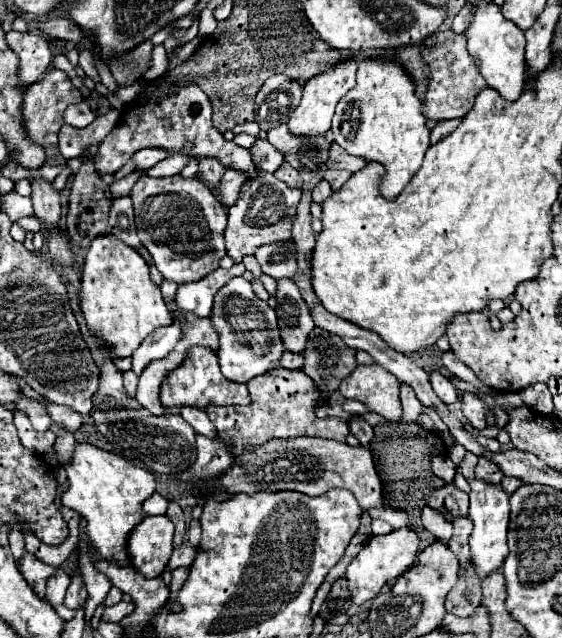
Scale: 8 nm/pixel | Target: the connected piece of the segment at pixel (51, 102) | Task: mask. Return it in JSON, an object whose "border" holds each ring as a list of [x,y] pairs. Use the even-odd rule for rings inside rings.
{"border":[[[57,68],[47,70],[43,80],[39,80],[39,82],[35,82],[27,88],[25,98],[23,98],[23,122],[25,122],[23,126],[25,126],[27,138],[33,140],[35,144],[39,144],[45,150],[47,158],[59,154],[59,150],[57,150],[57,132],[63,126],[61,116],[63,116],[65,108],[71,106],[71,104],[77,104],[81,100],[83,100],[81,92],[73,86],[69,76],[63,70],[57,70]]]}

